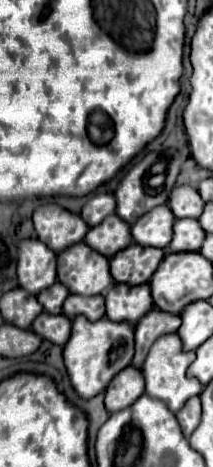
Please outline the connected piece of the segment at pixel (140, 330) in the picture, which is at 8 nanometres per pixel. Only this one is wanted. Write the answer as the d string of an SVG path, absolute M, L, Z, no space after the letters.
M153 308L149 314L145 314L139 324L135 326L135 358L133 366L137 370L143 368L145 356L149 354L149 348L155 344L157 338L165 334L177 332L181 326L181 316L177 314L167 314L157 308Z

